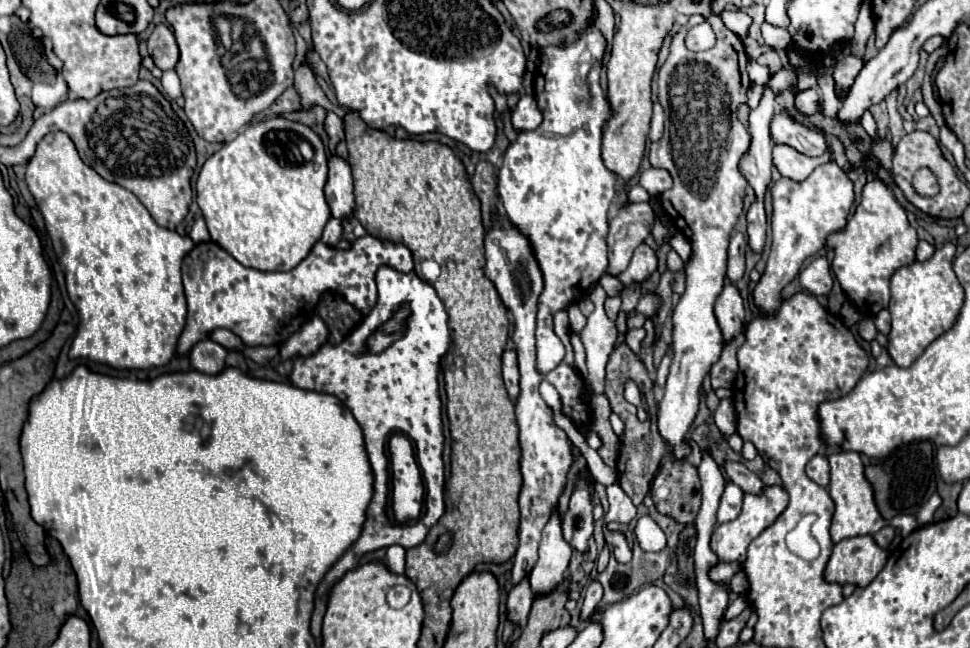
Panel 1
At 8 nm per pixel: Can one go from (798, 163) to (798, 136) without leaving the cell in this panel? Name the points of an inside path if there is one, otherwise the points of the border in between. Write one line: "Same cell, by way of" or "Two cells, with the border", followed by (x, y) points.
Two cells, with the border (775, 143), (787, 144), (798, 150), (798, 152), (809, 154), (811, 157), (820, 157), (826, 154), (826, 152), (831, 152)

